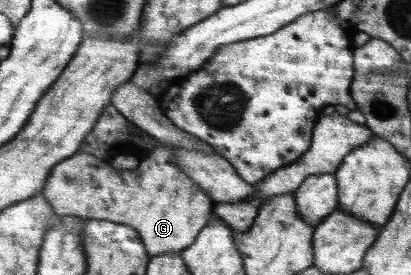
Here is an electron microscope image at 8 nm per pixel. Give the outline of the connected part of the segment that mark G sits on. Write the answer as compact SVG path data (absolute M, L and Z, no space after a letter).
M160 145L142 157L136 168L126 171L120 169L118 173L112 175L110 175L110 163L94 157L93 154L76 152L53 168L42 194L58 215L108 220L132 226L139 233L146 254L151 258L164 252L180 252L193 244L201 229L208 223L208 219L212 217L210 213L215 205L206 190L203 190L198 182L195 182L177 164L174 149Z

